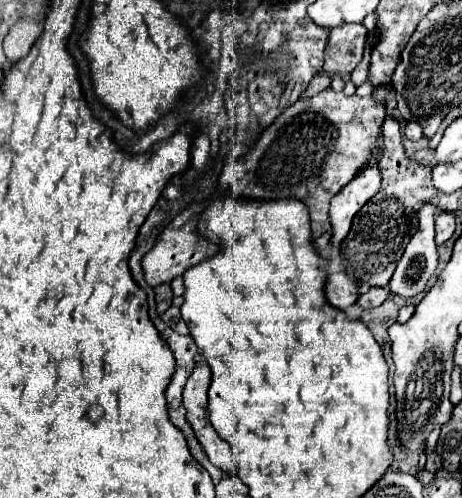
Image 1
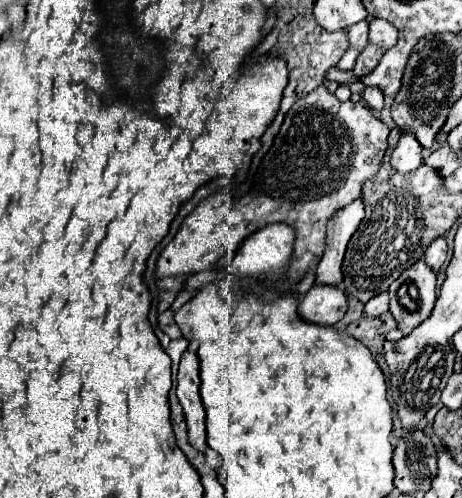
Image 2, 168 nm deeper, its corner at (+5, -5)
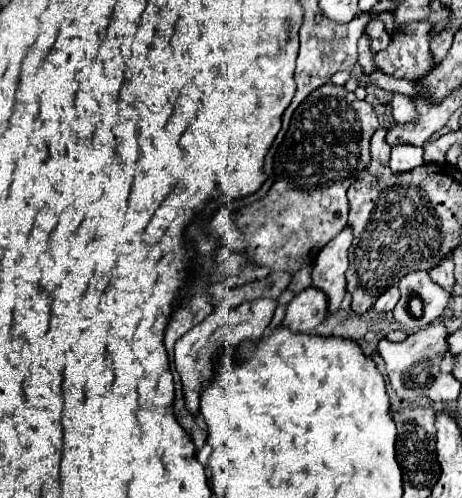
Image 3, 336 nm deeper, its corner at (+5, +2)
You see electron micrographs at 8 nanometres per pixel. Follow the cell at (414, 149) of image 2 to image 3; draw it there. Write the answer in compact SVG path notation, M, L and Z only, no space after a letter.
M398 145L398 149L392 149L390 169L392 169L394 173L406 173L406 171L412 171L414 167L420 167L420 165L424 165L422 147Z

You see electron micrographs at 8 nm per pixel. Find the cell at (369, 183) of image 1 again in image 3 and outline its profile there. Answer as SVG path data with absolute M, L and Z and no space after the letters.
M350 227L338 233L328 245L322 247L314 261L312 285L326 293L328 313L338 311L346 295L346 269L348 269L348 247L352 243Z

